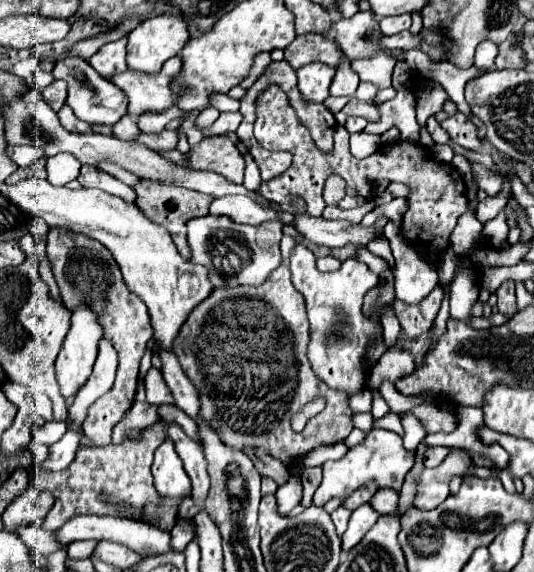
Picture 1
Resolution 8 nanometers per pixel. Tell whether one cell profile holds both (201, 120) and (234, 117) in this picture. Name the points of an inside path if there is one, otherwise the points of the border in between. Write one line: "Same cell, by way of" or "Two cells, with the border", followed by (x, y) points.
Two cells, with the border (199, 128), (212, 126), (216, 122), (216, 119), (220, 117), (221, 112)

